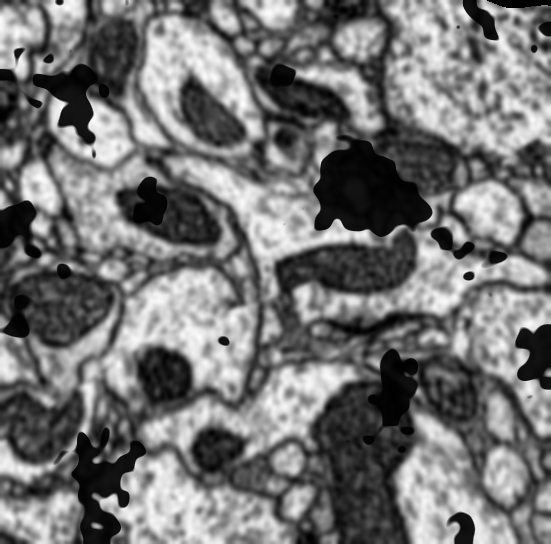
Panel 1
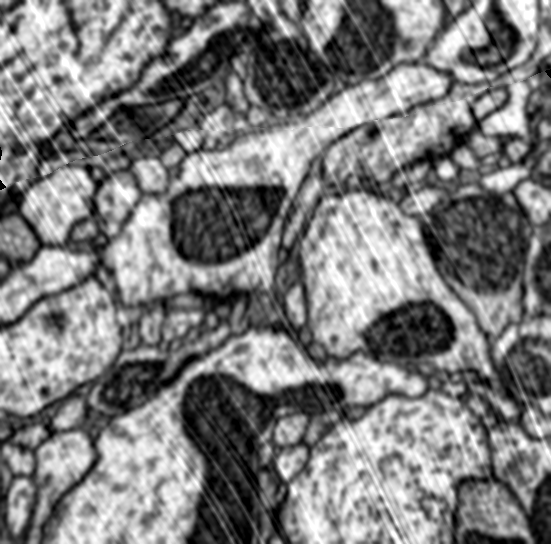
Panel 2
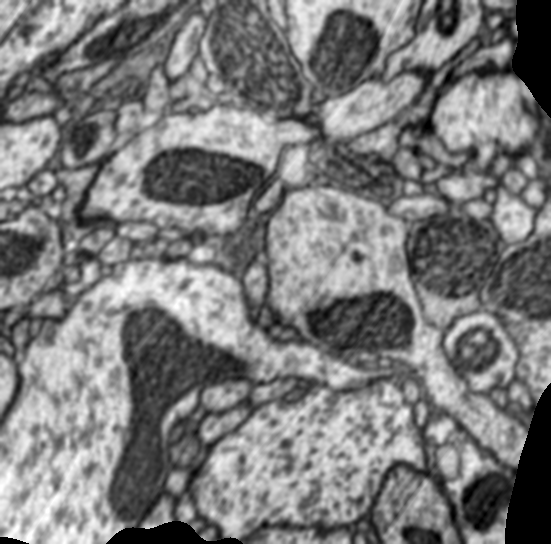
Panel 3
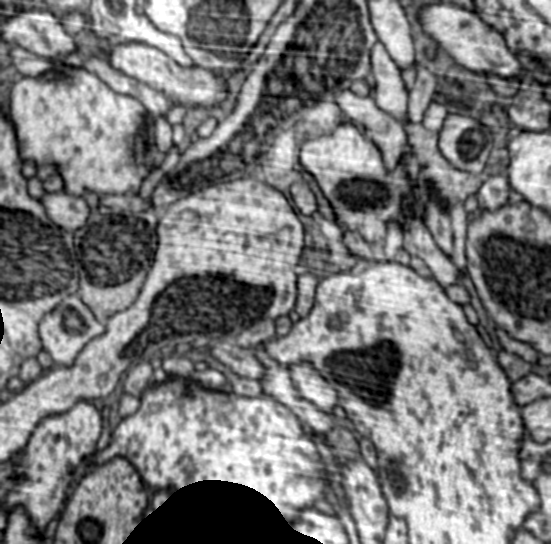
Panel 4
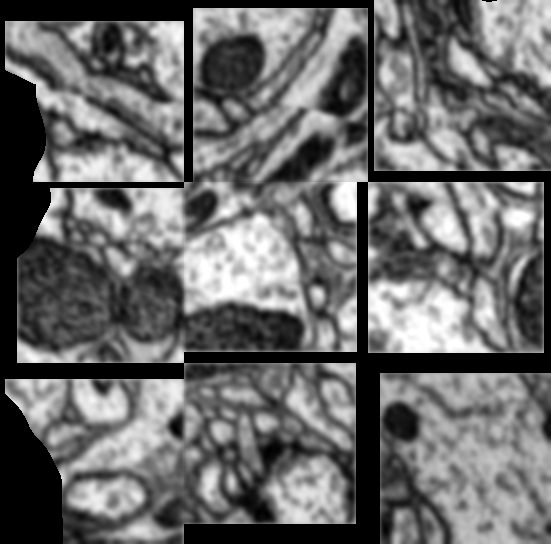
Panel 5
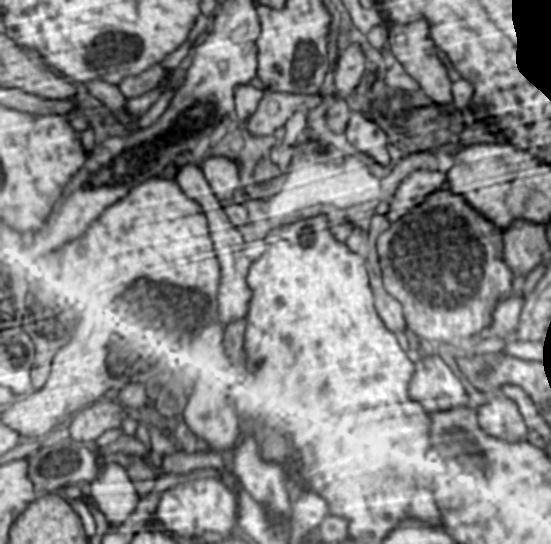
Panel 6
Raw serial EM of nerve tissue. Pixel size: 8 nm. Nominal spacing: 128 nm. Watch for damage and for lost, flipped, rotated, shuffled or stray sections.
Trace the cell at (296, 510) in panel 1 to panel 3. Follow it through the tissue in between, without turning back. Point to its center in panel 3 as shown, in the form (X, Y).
(212, 427)

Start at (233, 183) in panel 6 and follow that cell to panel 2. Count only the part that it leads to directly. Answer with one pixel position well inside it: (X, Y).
(294, 227)

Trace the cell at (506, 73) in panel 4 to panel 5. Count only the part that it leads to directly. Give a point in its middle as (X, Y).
(466, 64)

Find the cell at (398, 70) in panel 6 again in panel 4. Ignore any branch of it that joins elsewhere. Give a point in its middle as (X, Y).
(510, 87)

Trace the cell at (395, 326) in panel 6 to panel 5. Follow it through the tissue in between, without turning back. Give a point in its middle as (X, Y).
(485, 318)

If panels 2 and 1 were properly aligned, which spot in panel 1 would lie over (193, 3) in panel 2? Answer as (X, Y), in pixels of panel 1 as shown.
(364, 52)

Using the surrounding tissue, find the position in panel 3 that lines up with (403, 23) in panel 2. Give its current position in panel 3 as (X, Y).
(367, 42)

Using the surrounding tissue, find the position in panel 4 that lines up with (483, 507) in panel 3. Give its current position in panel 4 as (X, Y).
(42, 485)

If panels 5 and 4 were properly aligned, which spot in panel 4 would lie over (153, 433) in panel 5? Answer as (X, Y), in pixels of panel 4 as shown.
(105, 357)

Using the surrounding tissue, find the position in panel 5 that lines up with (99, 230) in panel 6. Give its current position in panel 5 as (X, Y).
(200, 247)

